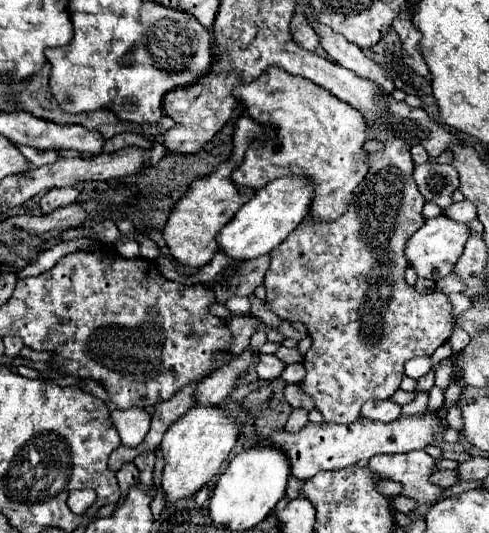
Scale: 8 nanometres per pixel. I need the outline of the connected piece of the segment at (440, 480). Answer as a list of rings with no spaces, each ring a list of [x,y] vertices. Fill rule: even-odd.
[[[434,470],[432,484],[440,486],[440,488],[450,488],[450,486],[454,486],[458,482],[458,478],[454,474],[456,474],[454,470]]]

